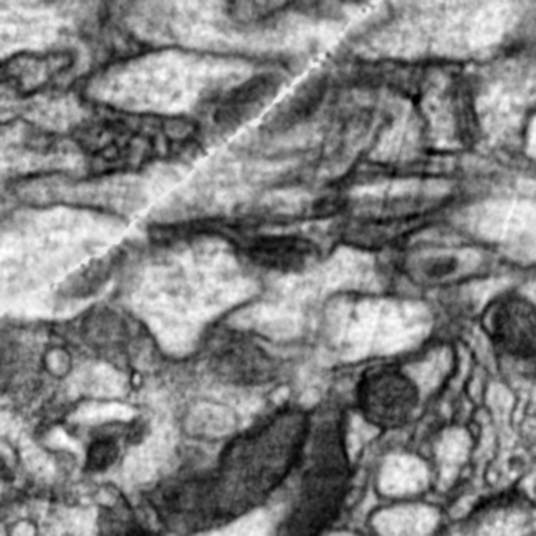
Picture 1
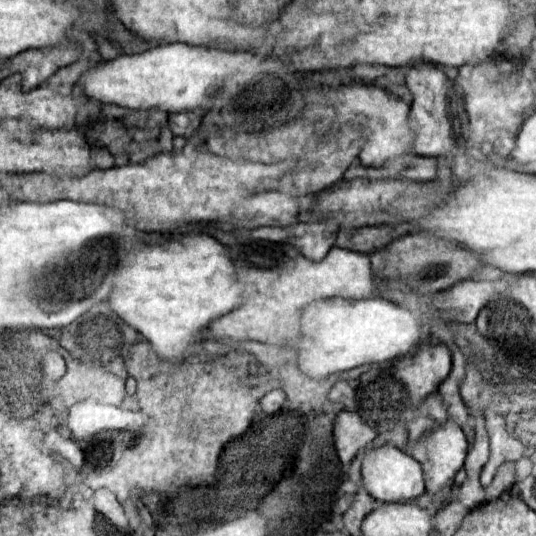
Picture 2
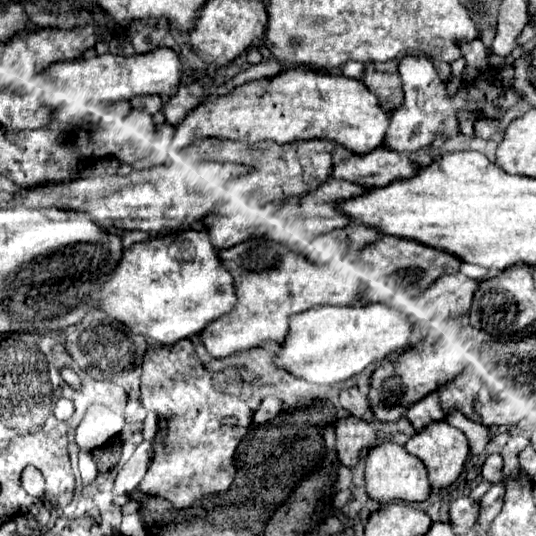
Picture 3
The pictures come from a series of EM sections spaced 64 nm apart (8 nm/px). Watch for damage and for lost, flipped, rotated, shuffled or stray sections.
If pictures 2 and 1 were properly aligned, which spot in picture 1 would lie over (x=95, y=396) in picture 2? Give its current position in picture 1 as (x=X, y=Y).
(x=100, y=392)

